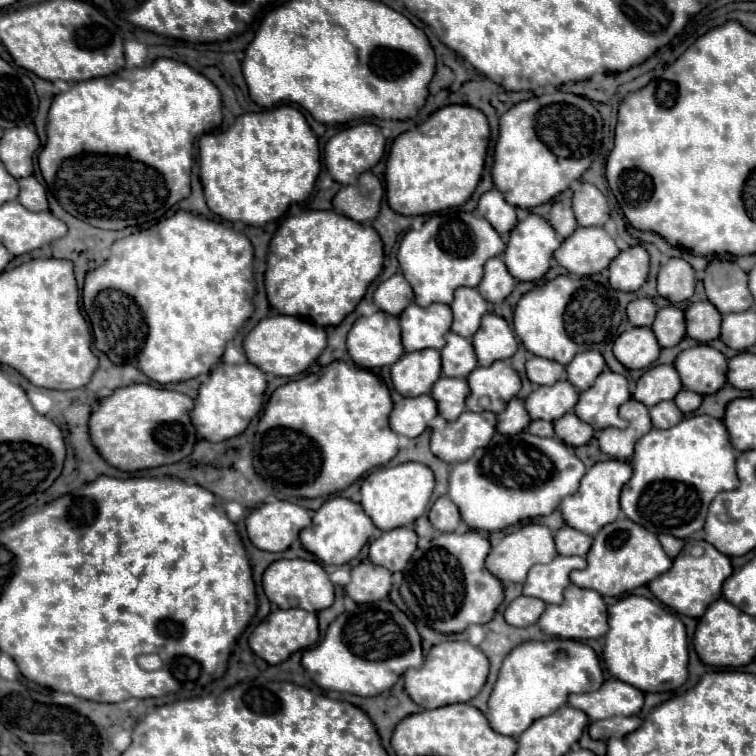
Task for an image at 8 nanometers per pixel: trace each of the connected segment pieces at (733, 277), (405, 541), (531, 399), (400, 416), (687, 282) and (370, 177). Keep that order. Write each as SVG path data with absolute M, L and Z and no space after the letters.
M714 258L708 264L704 288L708 300L718 308L720 314L744 312L754 304L748 290L748 274L730 260Z
M394 528L370 544L370 560L390 572L402 572L416 550L416 542L418 536L412 528Z
M564 380L552 386L538 386L538 390L534 390L524 400L524 404L532 420L556 422L560 416L574 410L578 396L580 394L576 392L576 388L572 388L572 384Z
M400 394L394 396L394 410L390 414L390 426L394 432L416 438L426 428L428 422L434 420L438 414L436 400L428 394L416 396L416 398L404 398Z
M670 258L658 272L658 294L672 304L684 302L694 294L694 268L682 258Z
M364 172L356 186L344 186L334 196L334 208L356 222L370 224L380 214L382 196L384 188L380 180L372 172Z

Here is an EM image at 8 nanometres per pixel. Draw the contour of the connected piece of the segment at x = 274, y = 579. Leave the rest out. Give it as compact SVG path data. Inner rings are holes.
M276 560L264 572L264 592L272 604L278 608L304 608L308 612L320 612L330 608L334 602L334 586L326 570L314 560Z

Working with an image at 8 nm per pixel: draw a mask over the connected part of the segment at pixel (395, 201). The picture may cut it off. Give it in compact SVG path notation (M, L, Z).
M450 104L436 110L416 130L400 134L386 160L386 198L394 212L404 216L432 214L462 206L480 182L490 126L486 116L472 106Z

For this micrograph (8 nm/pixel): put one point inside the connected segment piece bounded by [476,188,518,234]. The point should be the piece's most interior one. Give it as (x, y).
(494, 208)

